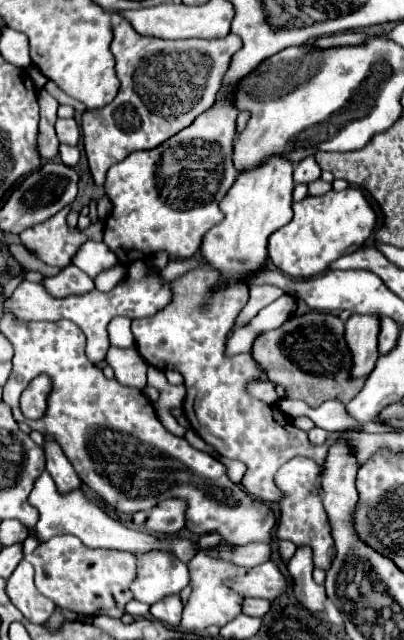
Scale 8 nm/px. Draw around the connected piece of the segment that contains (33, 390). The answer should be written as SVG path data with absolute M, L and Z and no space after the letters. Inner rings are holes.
M39 375L30 382L20 399L20 407L26 417L42 417L44 415L51 388L52 382L47 375Z

